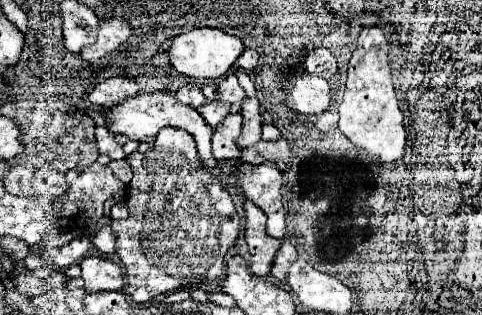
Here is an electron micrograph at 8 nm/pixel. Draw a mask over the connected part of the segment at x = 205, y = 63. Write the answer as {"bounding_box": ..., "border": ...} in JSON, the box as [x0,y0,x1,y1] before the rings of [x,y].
{"bounding_box":[168,28,244,80],"border":[[[196,28],[190,32],[178,34],[174,38],[174,42],[168,48],[168,58],[176,72],[196,80],[212,80],[212,78],[224,76],[228,68],[236,62],[236,58],[242,54],[242,50],[244,50],[244,44],[238,36],[224,34],[218,28]]]}

